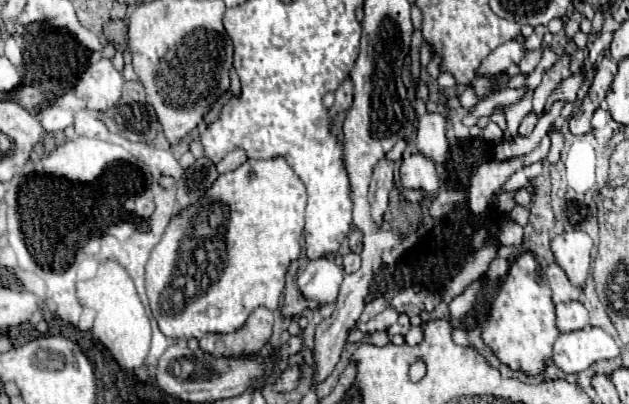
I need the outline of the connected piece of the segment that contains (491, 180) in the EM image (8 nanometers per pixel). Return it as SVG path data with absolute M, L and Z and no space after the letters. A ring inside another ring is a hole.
M547 135L530 155L514 157L514 159L506 159L506 161L482 163L482 165L478 167L478 171L474 173L474 177L470 179L470 189L468 189L470 209L472 209L476 215L484 213L486 207L488 207L488 203L492 201L494 193L510 179L510 175L516 173L518 169L526 167L526 165L532 165L532 163L546 158L550 145L550 137Z

